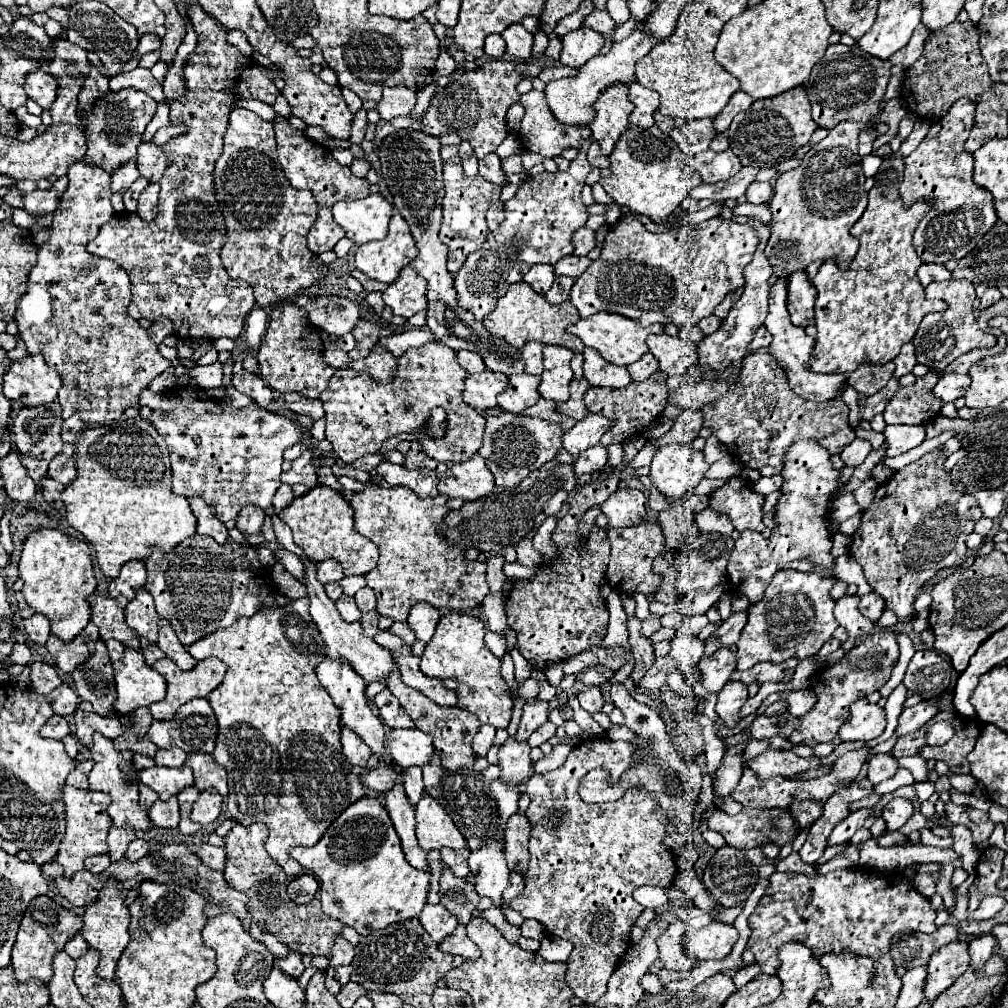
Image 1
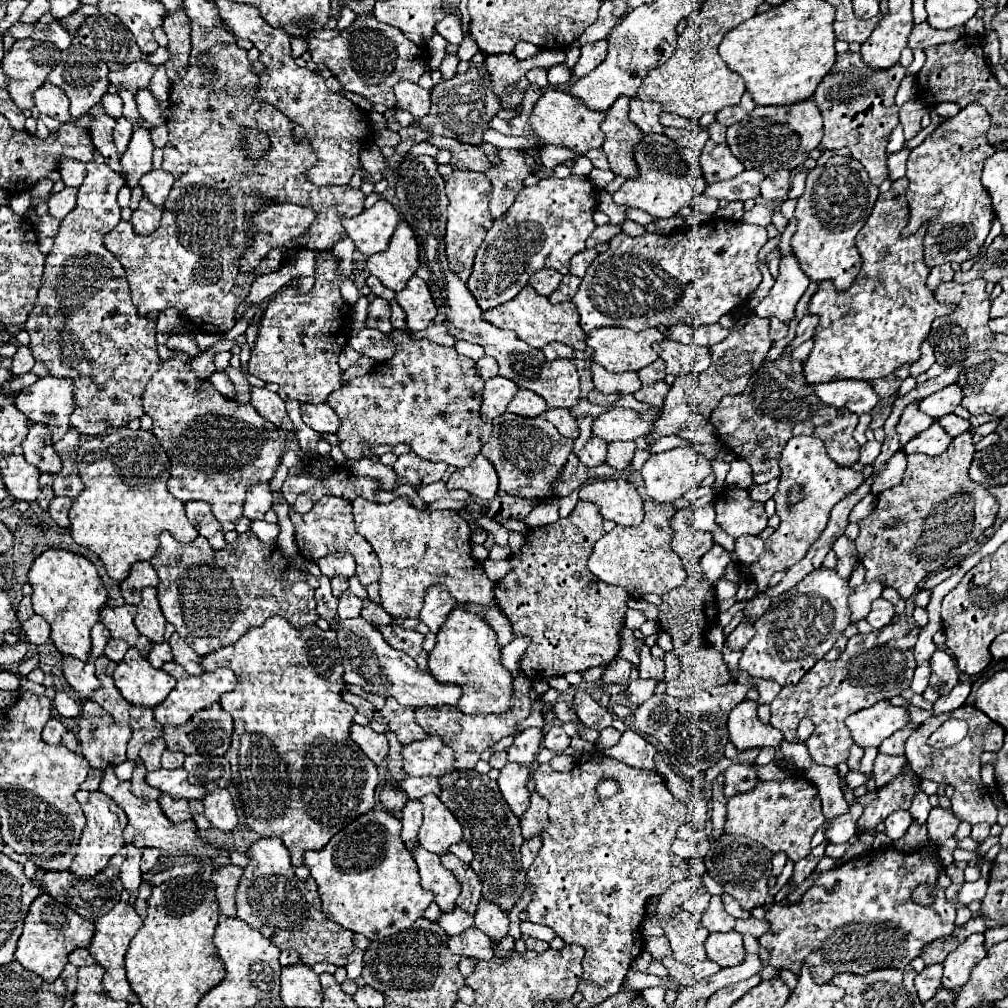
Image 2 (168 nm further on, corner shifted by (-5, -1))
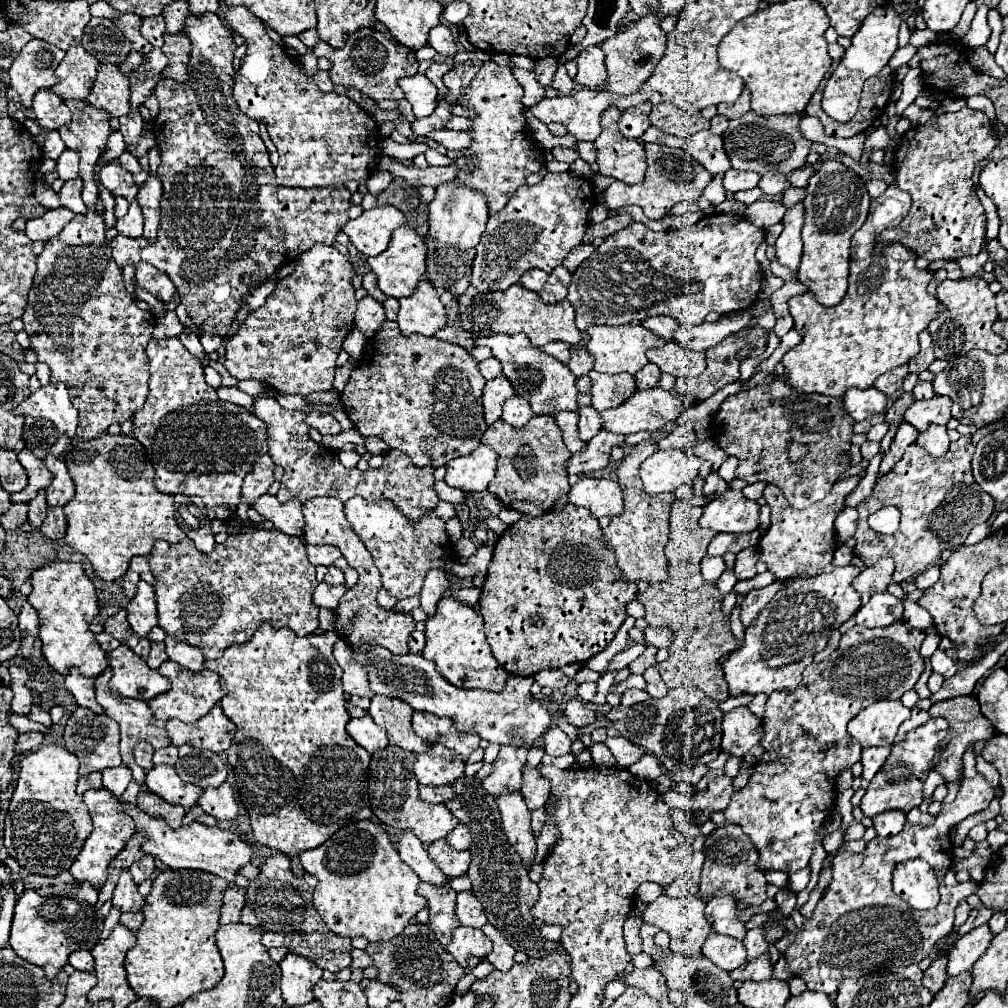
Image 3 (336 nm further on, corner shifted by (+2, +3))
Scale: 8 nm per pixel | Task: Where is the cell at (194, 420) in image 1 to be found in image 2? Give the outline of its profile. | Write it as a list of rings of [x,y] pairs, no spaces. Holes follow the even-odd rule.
[[[174,350],[174,356],[170,360],[160,362],[160,370],[150,378],[142,406],[144,412],[152,418],[152,434],[160,440],[160,446],[168,452],[170,458],[170,480],[168,480],[168,492],[172,492],[178,500],[202,500],[212,506],[214,516],[218,522],[236,522],[242,518],[242,504],[246,490],[252,484],[258,482],[270,482],[274,478],[274,470],[280,464],[282,452],[286,448],[286,438],[280,428],[276,428],[272,422],[262,418],[254,406],[250,404],[236,404],[228,398],[220,396],[216,388],[190,370],[192,356]]]

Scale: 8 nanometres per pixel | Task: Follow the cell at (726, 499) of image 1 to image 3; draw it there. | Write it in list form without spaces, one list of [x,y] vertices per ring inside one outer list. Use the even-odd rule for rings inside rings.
[[[729,488],[705,504],[699,526],[715,532],[751,532],[759,526],[759,504],[747,500],[741,490]]]

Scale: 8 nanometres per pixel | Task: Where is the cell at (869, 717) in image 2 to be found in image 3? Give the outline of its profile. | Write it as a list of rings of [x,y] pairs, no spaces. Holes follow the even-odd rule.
[[[877,700],[847,724],[847,732],[861,744],[861,748],[891,746],[899,724],[909,716],[911,710],[905,708],[901,700]]]

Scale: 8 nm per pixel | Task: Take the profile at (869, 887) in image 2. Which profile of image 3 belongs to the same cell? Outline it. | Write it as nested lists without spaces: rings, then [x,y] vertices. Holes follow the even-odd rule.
[[[973,750],[965,754],[965,782],[957,792],[953,804],[945,806],[931,826],[909,826],[889,838],[873,838],[867,842],[861,854],[843,852],[833,860],[833,880],[827,886],[823,898],[817,902],[813,916],[803,922],[797,932],[785,932],[785,936],[775,944],[777,950],[787,960],[787,968],[805,980],[809,990],[835,994],[843,978],[859,978],[875,968],[909,966],[921,962],[931,954],[933,942],[943,938],[953,930],[953,912],[961,900],[969,894],[977,894],[977,882],[961,882],[953,888],[943,884],[943,876],[951,868],[951,826],[959,824],[963,818],[985,810],[995,796],[993,788],[975,770]],[[921,858],[931,862],[939,884],[941,902],[929,912],[913,910],[899,896],[895,896],[891,886],[891,874],[895,866],[903,860]]]

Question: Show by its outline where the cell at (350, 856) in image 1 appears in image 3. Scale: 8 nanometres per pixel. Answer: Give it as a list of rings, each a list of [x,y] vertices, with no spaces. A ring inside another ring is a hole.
[[[373,820],[353,822],[319,848],[299,854],[303,868],[317,878],[313,902],[327,928],[335,934],[353,938],[363,936],[369,942],[391,940],[427,906],[417,894],[419,876],[399,858],[383,824]]]

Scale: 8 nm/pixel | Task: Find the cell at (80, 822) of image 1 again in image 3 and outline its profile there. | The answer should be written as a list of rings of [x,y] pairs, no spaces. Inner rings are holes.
[[[99,788],[99,790],[87,790],[83,796],[83,802],[91,814],[93,820],[93,832],[89,834],[89,838],[85,840],[85,846],[81,848],[79,856],[75,858],[73,866],[69,868],[69,872],[73,874],[73,878],[77,878],[77,882],[91,882],[93,886],[101,888],[107,880],[107,866],[113,860],[113,856],[117,856],[117,852],[127,844],[127,840],[135,834],[133,830],[133,820],[121,812],[117,800],[109,794],[109,790]]]

